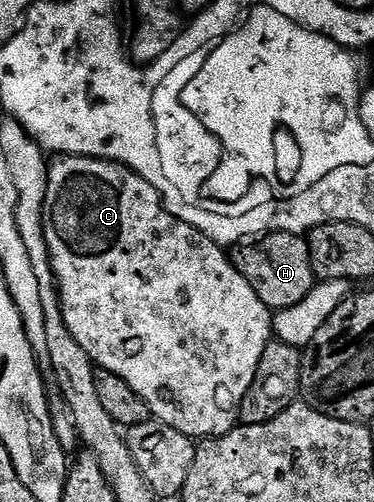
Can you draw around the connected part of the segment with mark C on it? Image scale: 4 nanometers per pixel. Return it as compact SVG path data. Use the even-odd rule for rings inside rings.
M62 156L54 161L49 163L50 175L48 176L48 192L46 193L46 239L48 240L50 263L54 268L54 278L58 281L58 296L62 300L62 315L64 316L65 323L68 324L68 330L72 332L72 336L76 336L76 342L80 344L80 348L84 348L84 352L88 352L88 356L94 361L95 367L120 376L120 380L124 380L128 384L128 388L132 388L132 392L136 392L136 396L140 396L140 400L144 400L150 405L151 415L161 425L176 428L176 432L184 432L195 440L223 438L225 434L229 434L231 430L239 425L242 401L248 396L248 392L258 375L258 369L260 368L260 362L266 347L272 341L272 312L262 303L260 296L256 296L252 284L248 284L248 280L244 280L244 276L234 266L231 255L219 243L214 242L208 236L204 236L196 227L190 226L184 220L180 220L168 213L166 206L162 202L162 194L156 192L156 188L152 188L152 184L148 184L148 180L144 180L136 172L129 170L127 166L120 166L117 162L106 162L102 158Z

